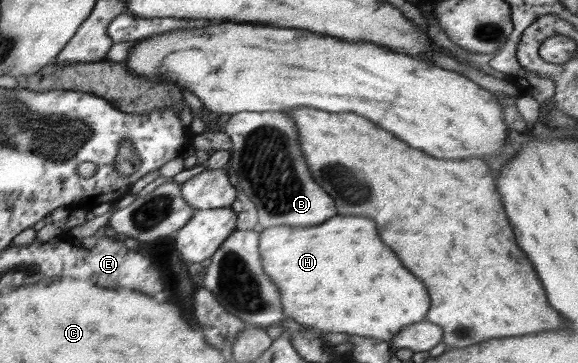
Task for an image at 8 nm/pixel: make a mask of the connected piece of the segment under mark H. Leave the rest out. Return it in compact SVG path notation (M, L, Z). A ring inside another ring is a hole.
M334 216L324 224L310 228L276 226L264 228L259 234L258 251L264 273L280 289L280 303L288 317L301 325L326 322L328 332L348 332L390 341L400 328L424 320L430 310L430 296L426 286L414 278L400 262L400 258L382 244L376 222L366 216Z

